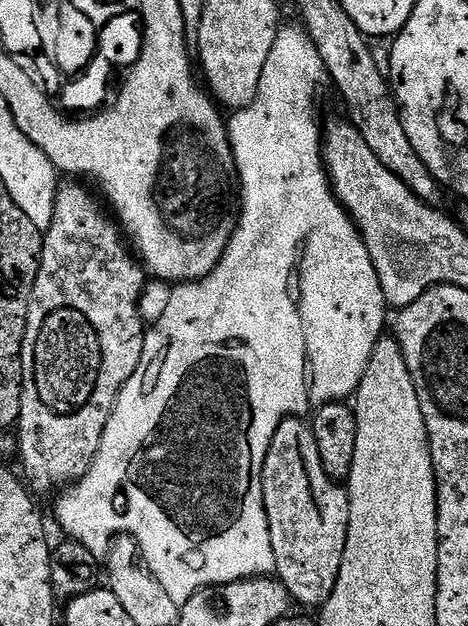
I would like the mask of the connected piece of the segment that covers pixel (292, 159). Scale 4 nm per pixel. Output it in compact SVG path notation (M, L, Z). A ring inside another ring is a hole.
M285 24L276 32L274 47L270 47L270 59L266 59L266 67L262 67L262 83L258 83L254 103L235 110L231 114L232 121L230 117L227 122L228 138L240 176L238 196L242 206L227 251L214 271L199 281L180 283L173 288L170 304L166 306L162 319L151 322L145 332L142 359L118 395L90 471L86 471L81 481L65 488L59 494L60 502L56 505L56 521L64 528L63 536L82 543L86 551L98 559L107 558L115 538L121 535L133 537L140 548L143 564L178 606L187 603L198 590L207 589L209 585L229 585L235 581L250 581L254 577L275 574L274 547L270 547L270 527L262 499L262 467L266 463L266 451L270 451L270 443L278 427L288 417L307 418L328 402L336 401L336 393L344 393L344 381L352 381L344 379L344 369L366 371L374 347L386 329L382 283L378 283L374 263L356 224L332 192L322 160L322 125L316 122L316 85L327 82L329 76L307 32L299 24L296 25Z

